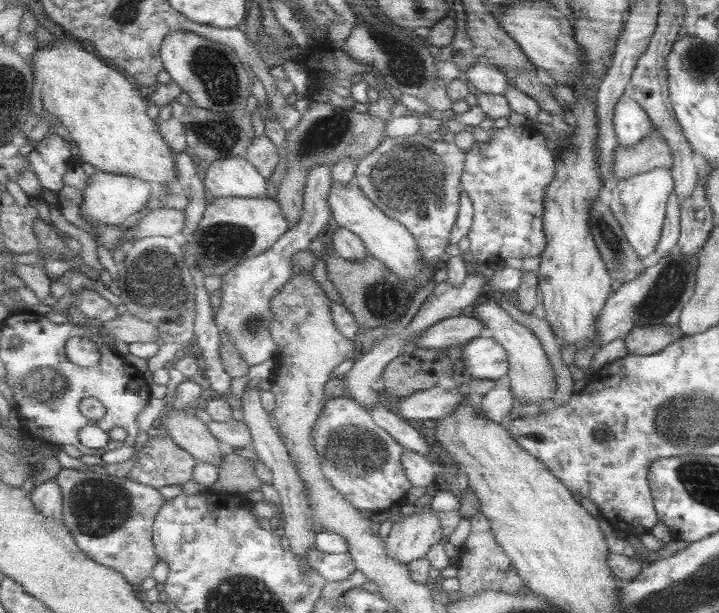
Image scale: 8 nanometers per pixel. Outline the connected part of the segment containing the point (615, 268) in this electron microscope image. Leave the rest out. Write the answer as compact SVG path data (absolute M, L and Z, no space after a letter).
M593 198L593 206L589 210L589 232L595 240L595 246L607 266L607 274L613 282L625 284L633 278L639 278L649 266L657 264L657 254L649 254L641 258L623 238L621 226L615 222L613 214L607 206L601 206L597 198Z

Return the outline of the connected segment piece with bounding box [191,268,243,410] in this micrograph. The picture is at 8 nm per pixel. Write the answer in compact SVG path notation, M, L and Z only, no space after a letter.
M191 268L195 284L197 284L197 312L199 318L195 322L195 344L201 350L201 358L205 362L205 372L203 376L209 380L211 390L219 394L225 402L229 402L235 410L243 408L243 400L231 396L231 376L225 370L223 358L221 358L221 344L223 344L223 334L217 324L217 314L213 312L211 306L211 296L205 288L205 272L201 268Z

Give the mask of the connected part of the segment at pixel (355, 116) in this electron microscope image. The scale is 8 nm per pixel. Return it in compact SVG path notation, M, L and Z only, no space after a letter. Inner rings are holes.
M313 102L311 108L303 114L303 120L297 128L285 134L287 140L287 174L279 184L277 200L283 206L283 212L287 214L287 220L291 222L291 230L301 222L303 210L305 210L305 192L307 192L307 180L309 172L321 164L339 164L343 160L355 160L361 162L369 154L373 154L379 144L387 138L387 126L389 120L381 120L361 112L353 112L345 106L333 106L333 104L321 104Z

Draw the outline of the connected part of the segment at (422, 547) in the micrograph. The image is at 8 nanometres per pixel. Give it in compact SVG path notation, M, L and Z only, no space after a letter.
M413 508L405 510L405 518L393 526L387 538L387 550L393 558L409 566L427 558L431 548L441 540L445 540L445 534L439 512L433 512L433 508L427 508L427 512Z

